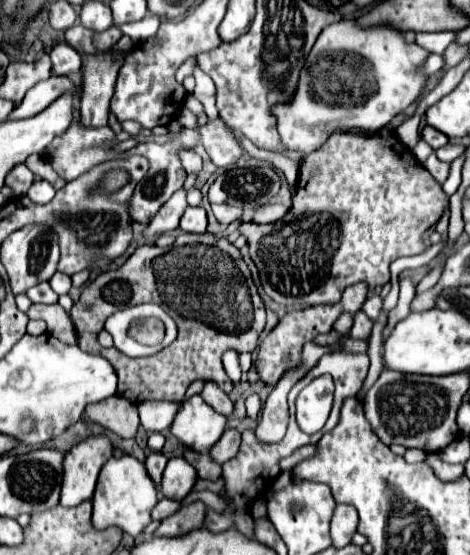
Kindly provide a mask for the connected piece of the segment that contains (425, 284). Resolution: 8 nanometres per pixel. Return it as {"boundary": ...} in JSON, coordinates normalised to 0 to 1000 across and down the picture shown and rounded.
{"boundary":[[[934,477],[934,481],[926,481],[913,495],[904,495],[904,499],[891,506],[891,514],[887,514],[887,521],[883,521],[883,532],[891,532],[891,528],[900,528],[900,524],[921,521],[921,517],[930,514],[934,499],[938,499],[938,488],[943,488],[943,481]]]}

